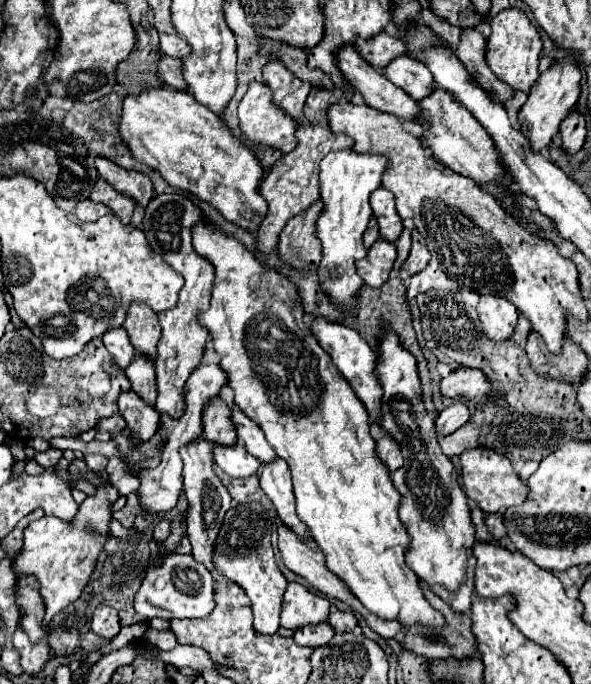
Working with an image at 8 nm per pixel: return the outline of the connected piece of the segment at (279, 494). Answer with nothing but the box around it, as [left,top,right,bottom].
[259,459,311,537]

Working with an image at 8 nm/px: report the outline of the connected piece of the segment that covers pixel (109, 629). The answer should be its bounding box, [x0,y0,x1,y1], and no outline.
[91,605,121,639]

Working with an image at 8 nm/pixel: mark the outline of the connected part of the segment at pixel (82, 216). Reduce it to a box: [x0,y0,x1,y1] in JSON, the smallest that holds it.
[73,199,111,221]

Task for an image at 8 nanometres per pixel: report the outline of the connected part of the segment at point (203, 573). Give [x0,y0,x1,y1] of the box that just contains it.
[135,539,215,619]

